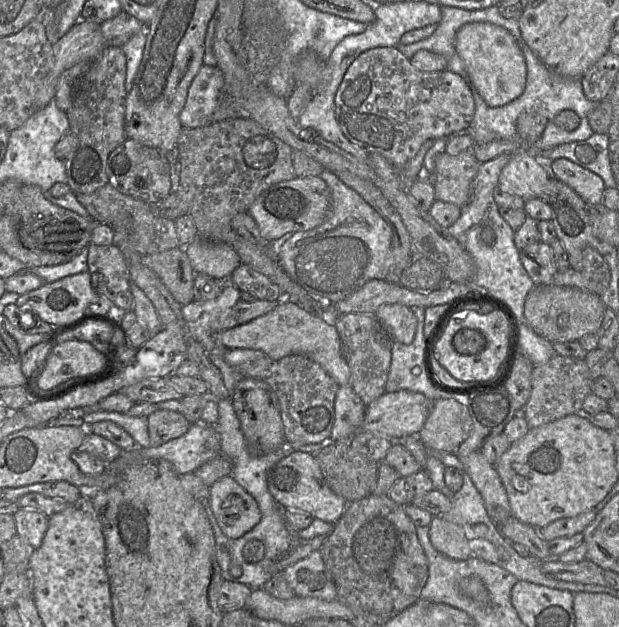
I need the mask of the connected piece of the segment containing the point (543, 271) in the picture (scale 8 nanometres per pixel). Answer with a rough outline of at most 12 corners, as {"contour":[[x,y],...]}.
{"contour":[[540,241],[520,251],[535,285],[559,271],[551,246]]}

